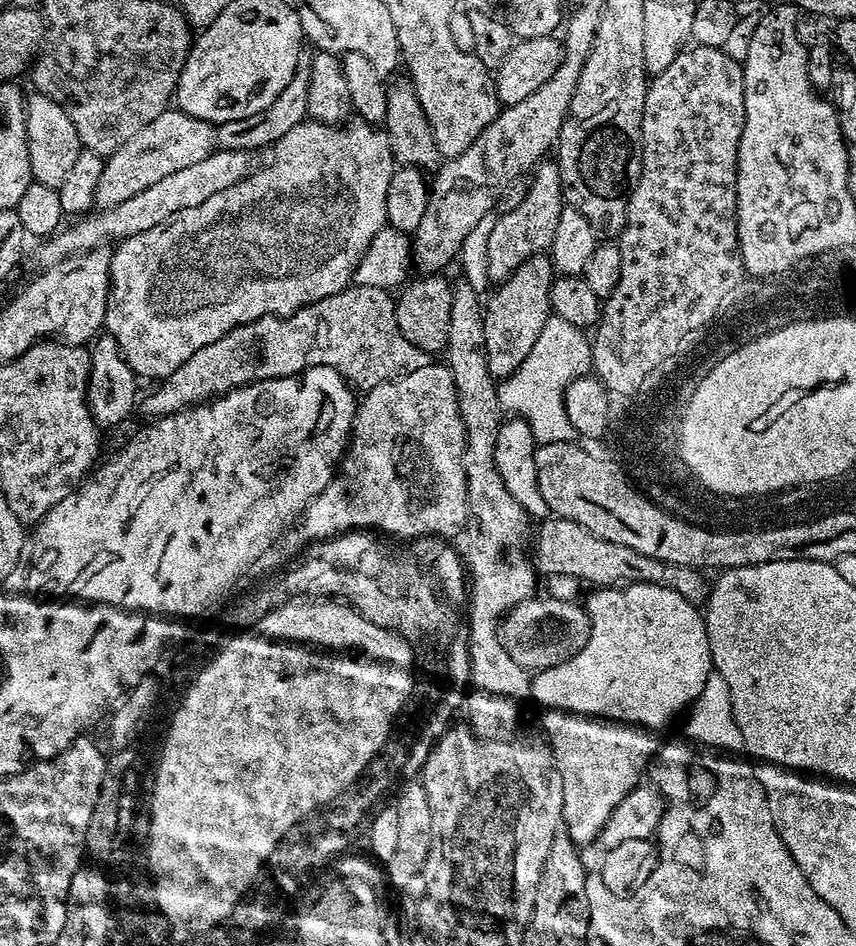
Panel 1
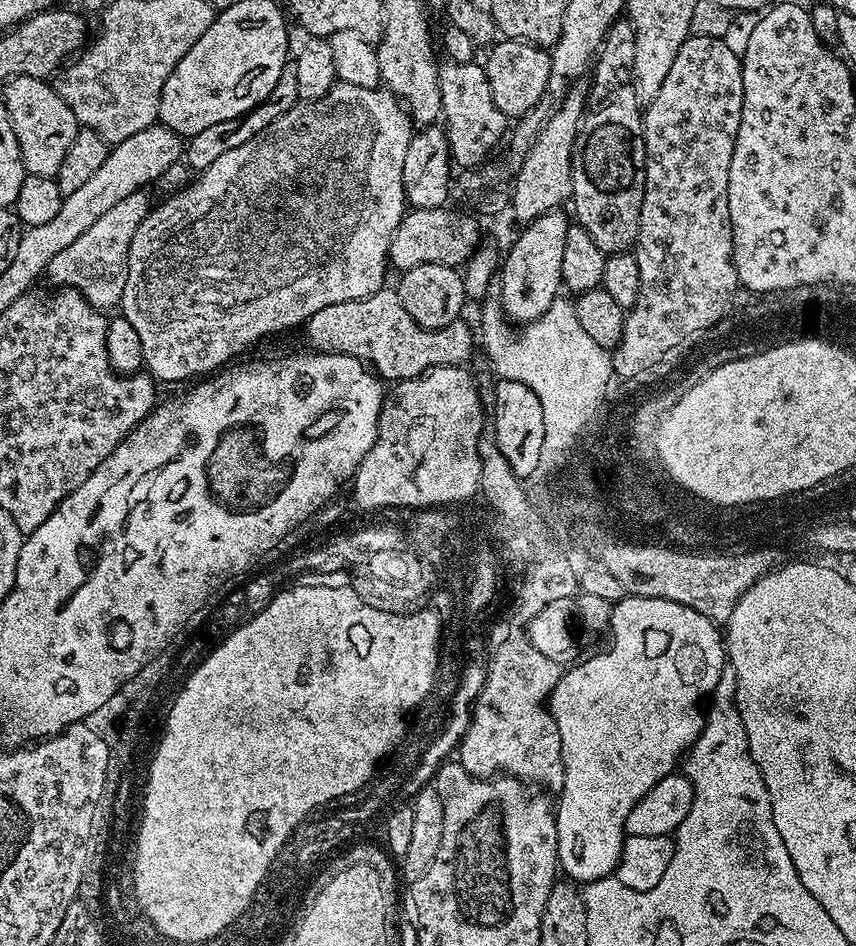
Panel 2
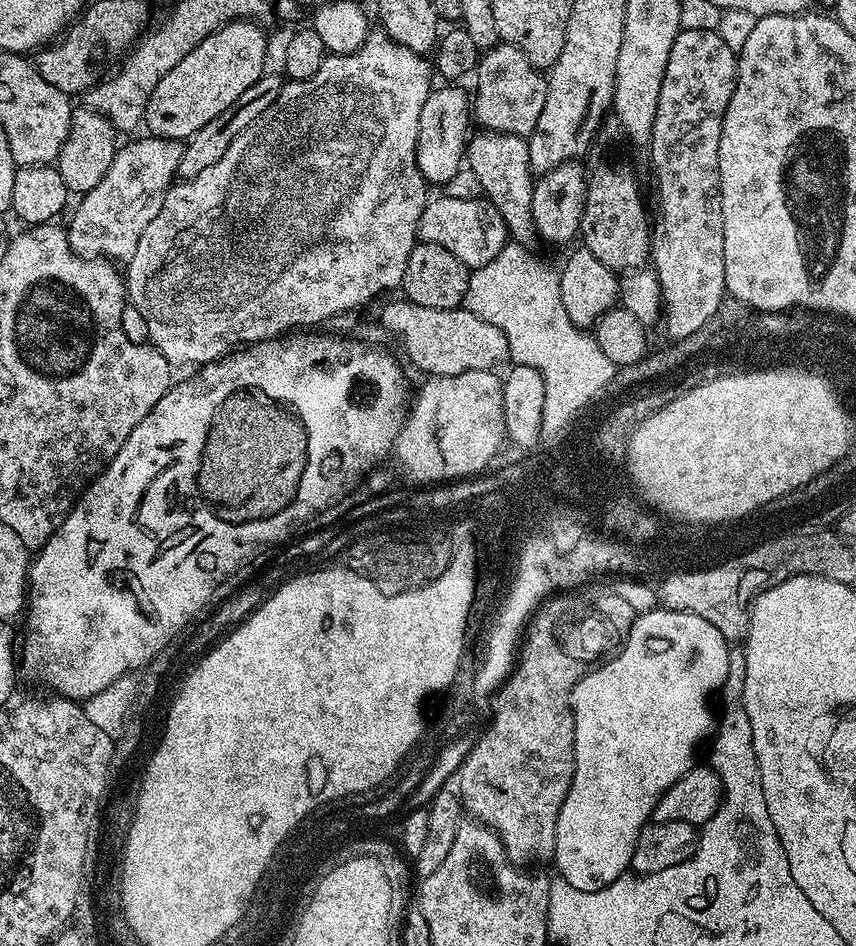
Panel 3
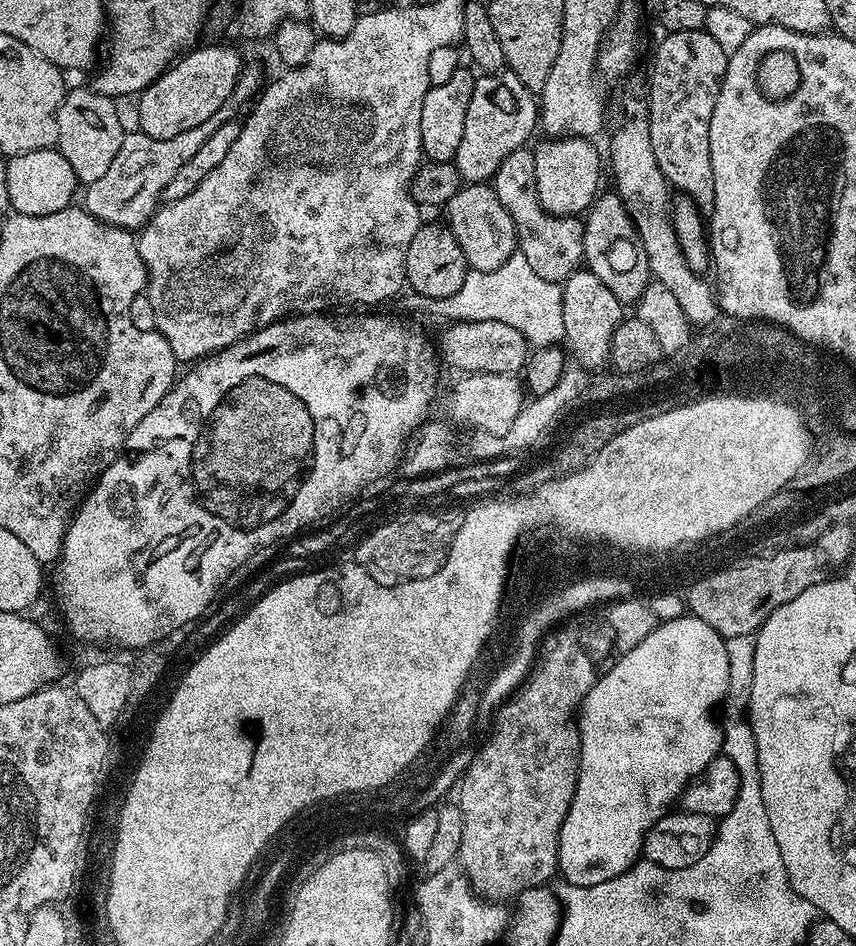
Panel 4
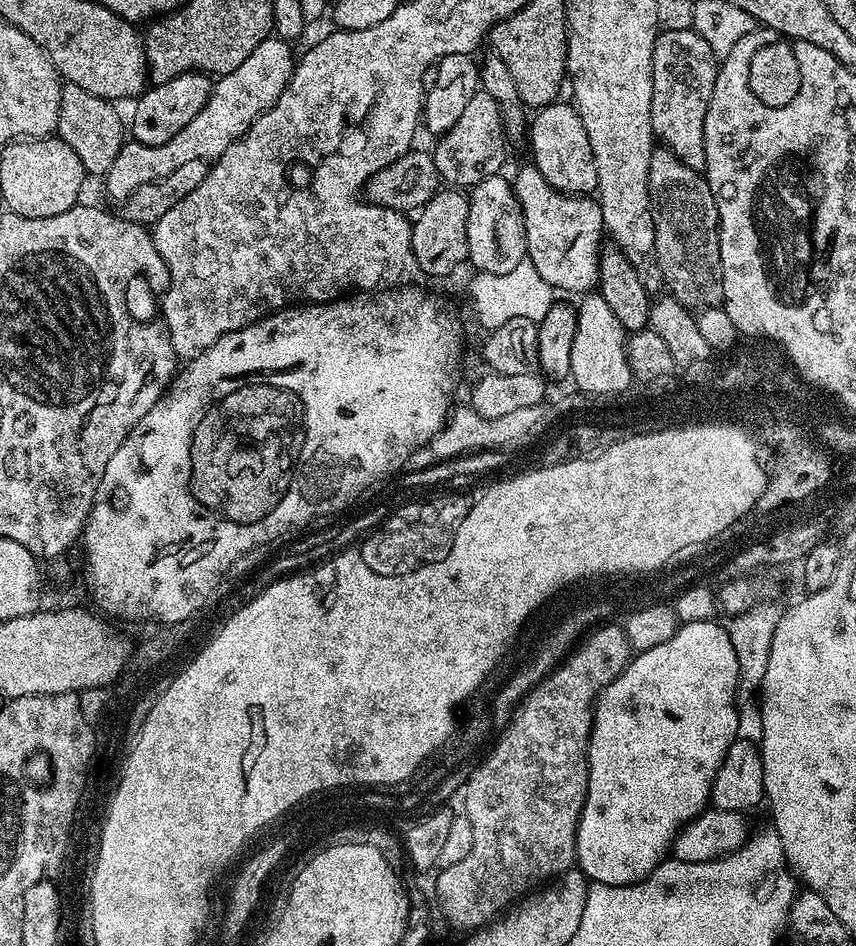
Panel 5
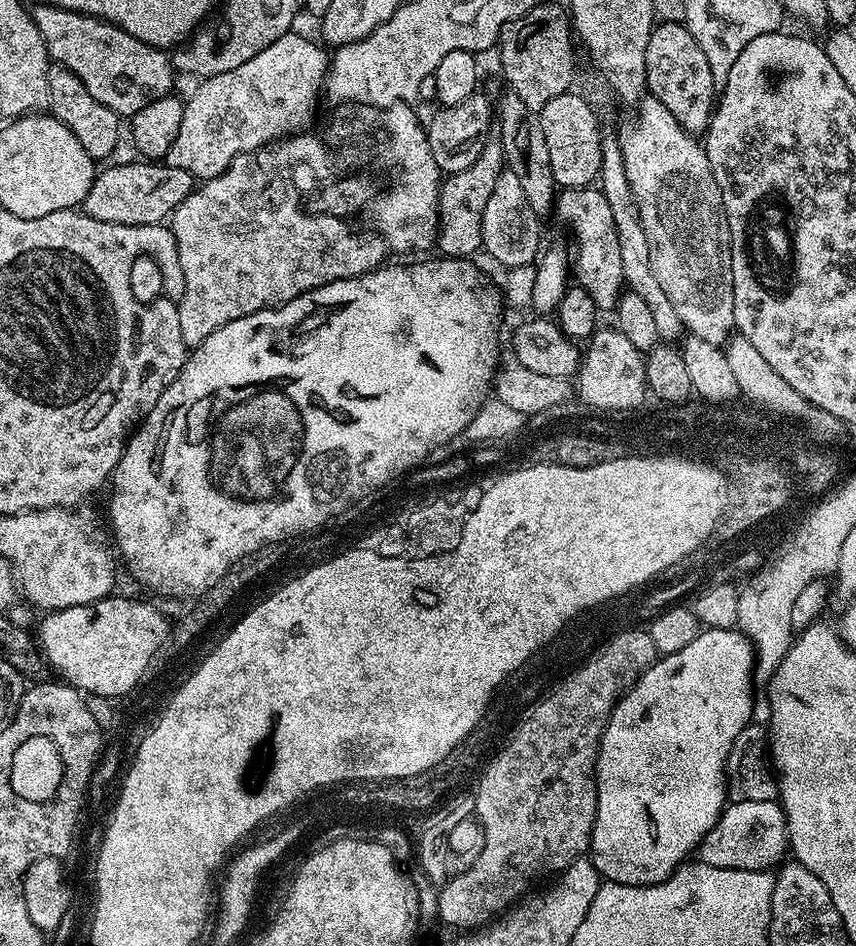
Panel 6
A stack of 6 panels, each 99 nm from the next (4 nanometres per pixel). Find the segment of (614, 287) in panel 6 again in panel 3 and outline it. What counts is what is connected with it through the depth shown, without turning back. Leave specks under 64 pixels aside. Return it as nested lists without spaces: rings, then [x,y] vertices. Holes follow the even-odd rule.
[[[487,130],[473,135],[466,145],[466,166],[481,182],[481,190],[489,204],[502,214],[508,235],[517,244],[531,245],[534,229],[530,219],[534,173],[529,167],[528,141],[522,136],[508,136],[505,132]]]

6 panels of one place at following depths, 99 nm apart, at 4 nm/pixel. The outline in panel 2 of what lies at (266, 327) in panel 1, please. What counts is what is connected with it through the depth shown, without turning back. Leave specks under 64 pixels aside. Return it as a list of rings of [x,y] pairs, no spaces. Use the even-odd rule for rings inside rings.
[[[388,286],[370,294],[365,300],[338,302],[311,316],[302,332],[308,335],[309,349],[337,352],[364,361],[381,381],[399,382],[422,376],[429,368],[451,364],[467,365],[472,356],[472,332],[457,322],[445,328],[423,328],[406,314],[398,294]]]

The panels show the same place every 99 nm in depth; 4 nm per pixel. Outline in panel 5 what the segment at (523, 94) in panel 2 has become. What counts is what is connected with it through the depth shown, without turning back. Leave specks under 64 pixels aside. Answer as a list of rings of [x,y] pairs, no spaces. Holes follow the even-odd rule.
[[[483,90],[476,92],[466,105],[462,118],[443,136],[435,141],[436,148],[431,149],[434,164],[441,181],[461,190],[471,189],[473,184],[497,175],[508,156],[508,144],[504,132],[504,116],[500,104]]]

